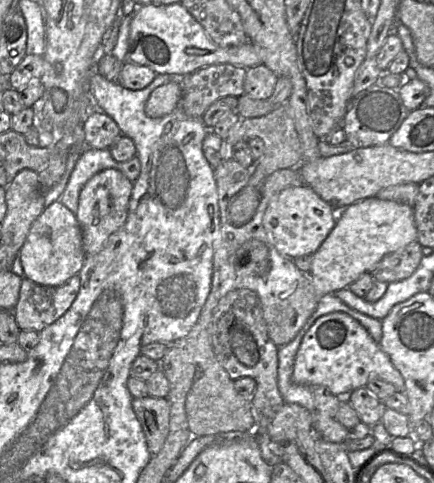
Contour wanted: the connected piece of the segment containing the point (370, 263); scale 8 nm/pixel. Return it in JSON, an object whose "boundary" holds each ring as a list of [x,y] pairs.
{"boundary":[[[378,197],[362,199],[337,212],[337,221],[333,230],[312,255],[309,276],[320,297],[335,294],[348,288],[364,273],[369,273],[386,254],[395,252],[414,241],[417,241],[417,228],[413,207]]]}

